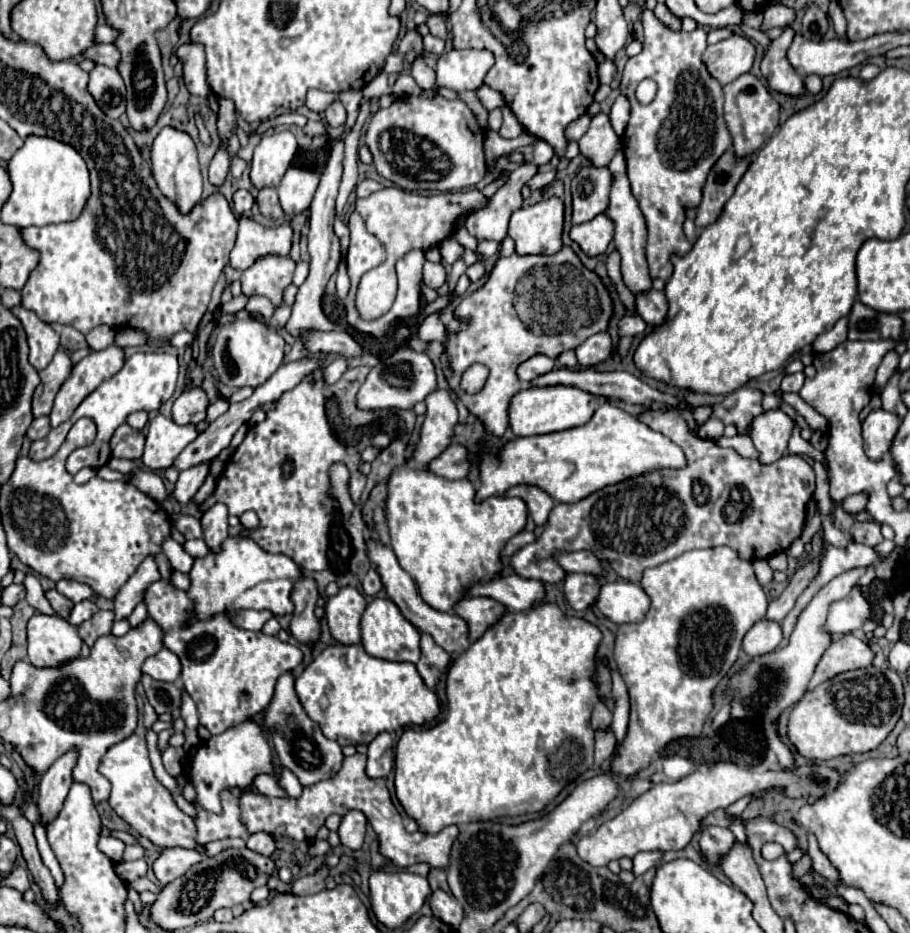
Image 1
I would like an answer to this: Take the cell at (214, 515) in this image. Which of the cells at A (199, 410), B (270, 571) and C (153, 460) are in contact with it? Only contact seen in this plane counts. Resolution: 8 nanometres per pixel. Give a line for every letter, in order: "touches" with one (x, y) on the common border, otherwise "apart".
A: apart
B: touches (219, 547)
C: apart

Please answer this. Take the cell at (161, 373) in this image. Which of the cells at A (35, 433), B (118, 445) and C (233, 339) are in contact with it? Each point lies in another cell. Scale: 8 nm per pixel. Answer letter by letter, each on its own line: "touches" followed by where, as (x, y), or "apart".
A: touches (42, 437)
B: touches (112, 436)
C: apart

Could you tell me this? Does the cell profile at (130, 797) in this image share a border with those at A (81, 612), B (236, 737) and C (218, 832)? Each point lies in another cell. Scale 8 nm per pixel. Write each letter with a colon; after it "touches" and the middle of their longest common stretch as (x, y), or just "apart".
A: apart
B: apart
C: touches (195, 832)

